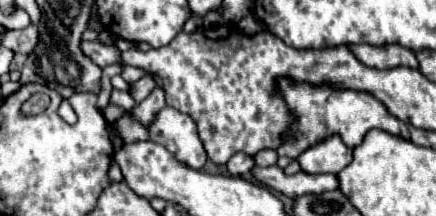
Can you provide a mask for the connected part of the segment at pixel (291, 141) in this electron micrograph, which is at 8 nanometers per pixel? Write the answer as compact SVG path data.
M282 76L276 80L276 92L282 96L282 100L286 102L288 114L292 116L290 130L284 132L284 140L278 148L278 156L298 158L312 144L318 144L320 140L326 140L328 136L334 136L334 134L338 134L348 148L356 148L362 144L364 136L372 128L380 128L402 138L410 138L407 123L390 116L388 110L382 106L382 102L378 102L368 92L350 90L350 88L342 90L330 82L324 82L324 84L296 82L288 76Z

